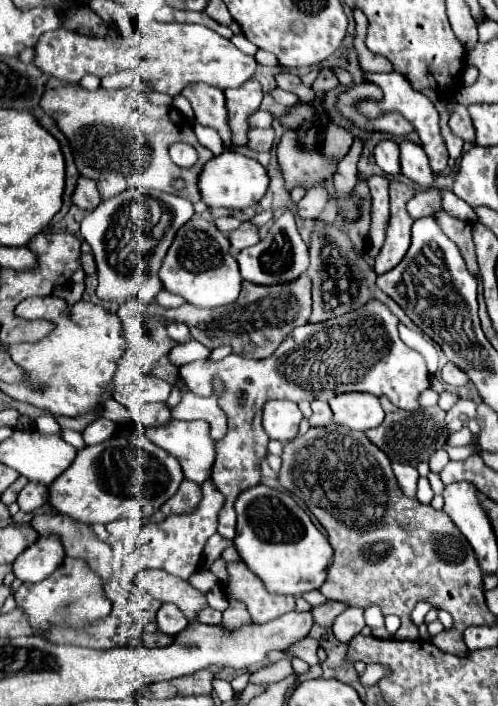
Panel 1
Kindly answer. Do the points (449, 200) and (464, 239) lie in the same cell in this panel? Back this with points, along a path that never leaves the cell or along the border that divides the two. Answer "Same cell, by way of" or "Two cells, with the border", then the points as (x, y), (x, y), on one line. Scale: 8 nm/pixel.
Two cells, with the border (443, 210), (447, 213), (450, 213), (450, 215), (452, 215), (453, 217), (460, 219), (461, 221), (468, 221), (469, 223), (473, 223)

